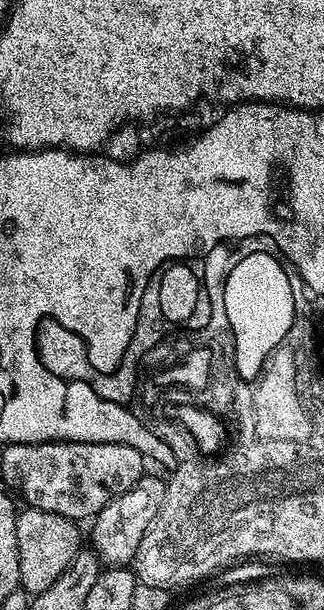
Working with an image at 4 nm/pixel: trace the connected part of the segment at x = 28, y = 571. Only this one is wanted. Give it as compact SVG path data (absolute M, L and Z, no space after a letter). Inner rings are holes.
M25 507L16 517L16 537L18 538L18 574L20 588L28 594L35 594L54 586L58 578L74 562L81 550L81 525L62 514Z

